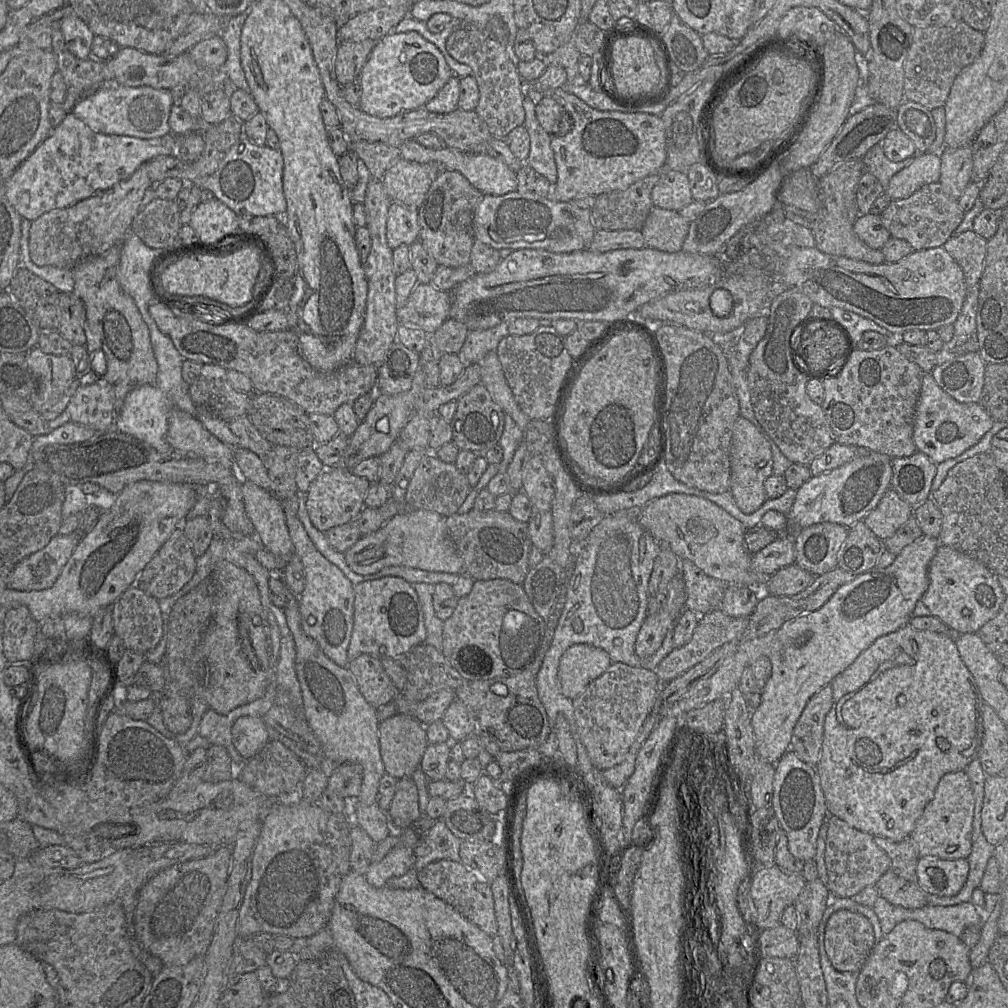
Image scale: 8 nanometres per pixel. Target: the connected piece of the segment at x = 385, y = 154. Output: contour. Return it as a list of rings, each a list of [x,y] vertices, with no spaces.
[[[350,142],[350,149],[364,162],[371,179],[382,180],[385,172],[401,157],[399,148],[381,142]]]

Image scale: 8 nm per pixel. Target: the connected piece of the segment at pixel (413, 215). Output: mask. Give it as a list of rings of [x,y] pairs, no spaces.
[[[392,202],[386,223],[386,239],[394,250],[402,244],[411,246],[419,239],[418,209],[399,202]]]

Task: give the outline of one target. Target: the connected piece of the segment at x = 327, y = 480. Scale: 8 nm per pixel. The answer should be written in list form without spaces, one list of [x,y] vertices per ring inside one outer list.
[[[345,468],[324,469],[305,495],[306,510],[312,525],[326,533],[333,527],[356,520],[365,507],[364,500],[370,485],[366,478],[355,476]]]

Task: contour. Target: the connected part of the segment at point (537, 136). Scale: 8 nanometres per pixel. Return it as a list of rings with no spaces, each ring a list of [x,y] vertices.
[[[524,97],[523,106],[525,110],[524,126],[530,136],[530,152],[525,163],[530,165],[538,176],[545,177],[550,184],[555,185],[557,181],[557,167],[554,152],[551,148],[552,136],[540,125],[536,117],[536,104],[531,97]]]

